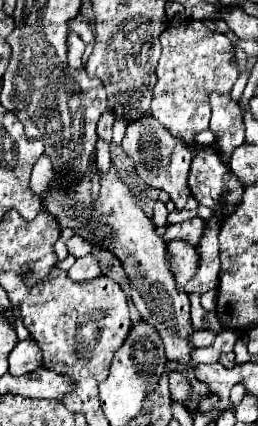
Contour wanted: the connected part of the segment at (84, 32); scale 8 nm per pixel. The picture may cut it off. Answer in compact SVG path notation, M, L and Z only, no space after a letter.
M78 16L76 20L70 22L70 30L76 32L86 44L92 44L92 42L94 42L94 34L92 34L92 30L90 30L90 24L88 24L82 16Z

